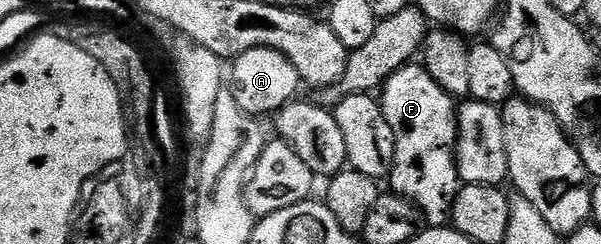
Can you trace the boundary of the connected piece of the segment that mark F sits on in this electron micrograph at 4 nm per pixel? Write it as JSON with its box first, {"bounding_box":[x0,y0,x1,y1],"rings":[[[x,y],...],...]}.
{"bounding_box":[380,62,460,227],"rings":[[[411,62],[386,79],[380,89],[380,103],[396,140],[394,168],[388,177],[393,195],[403,196],[422,211],[429,227],[447,227],[460,187],[458,164],[454,161],[454,148],[458,145],[455,98],[432,80],[421,63]]]}

